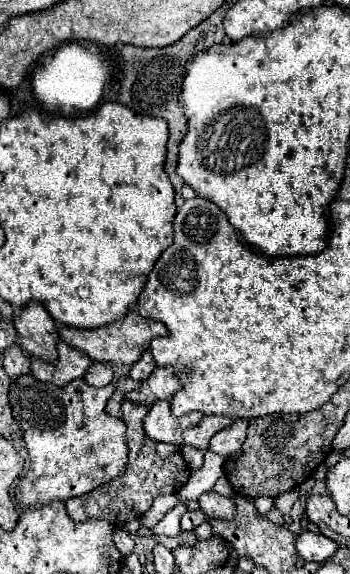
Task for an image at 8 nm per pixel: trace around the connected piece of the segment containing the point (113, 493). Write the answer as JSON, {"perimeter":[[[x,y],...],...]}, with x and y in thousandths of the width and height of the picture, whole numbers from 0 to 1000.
{"perimeter":[[[349,700],[349,732],[360,735],[360,774],[371,777],[366,791],[366,812],[354,826],[314,836],[309,843],[291,843],[286,850],[189,871],[189,892],[211,909],[240,909],[246,902],[297,902],[314,913],[337,916],[377,902],[400,902],[429,882],[446,864],[463,861],[497,861],[526,836],[543,829],[543,815],[531,812],[509,777],[497,774],[463,774],[417,763],[406,749],[406,732],[423,711],[411,704],[383,700]]]}

